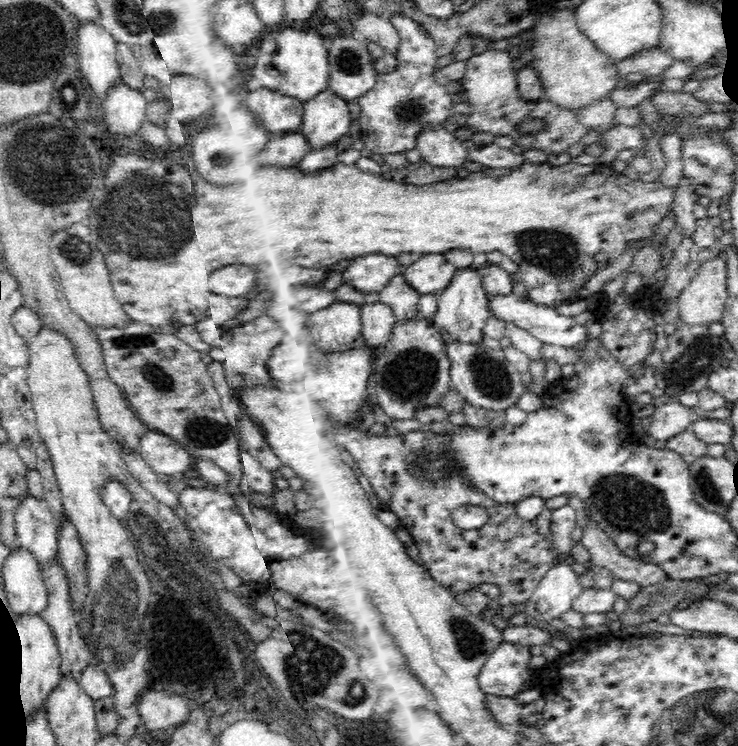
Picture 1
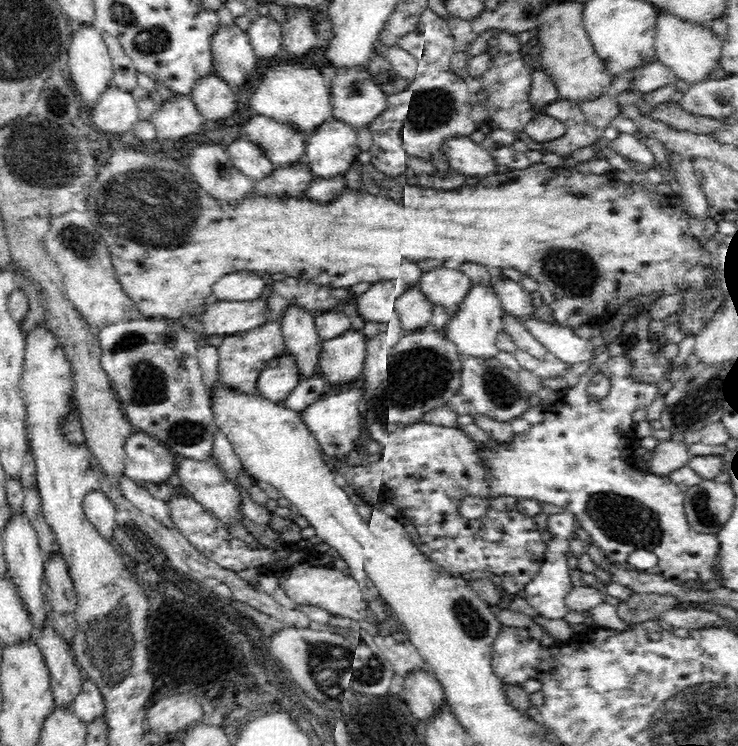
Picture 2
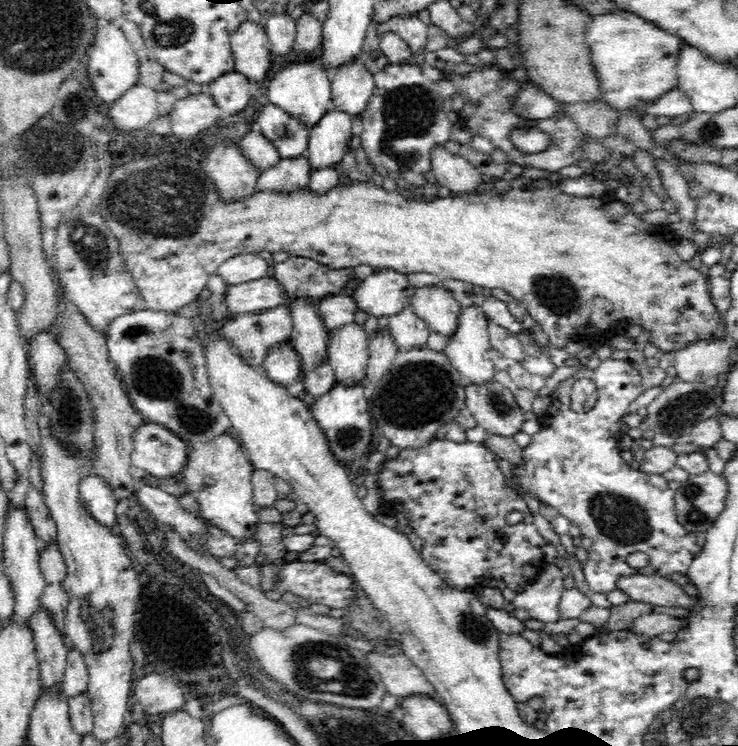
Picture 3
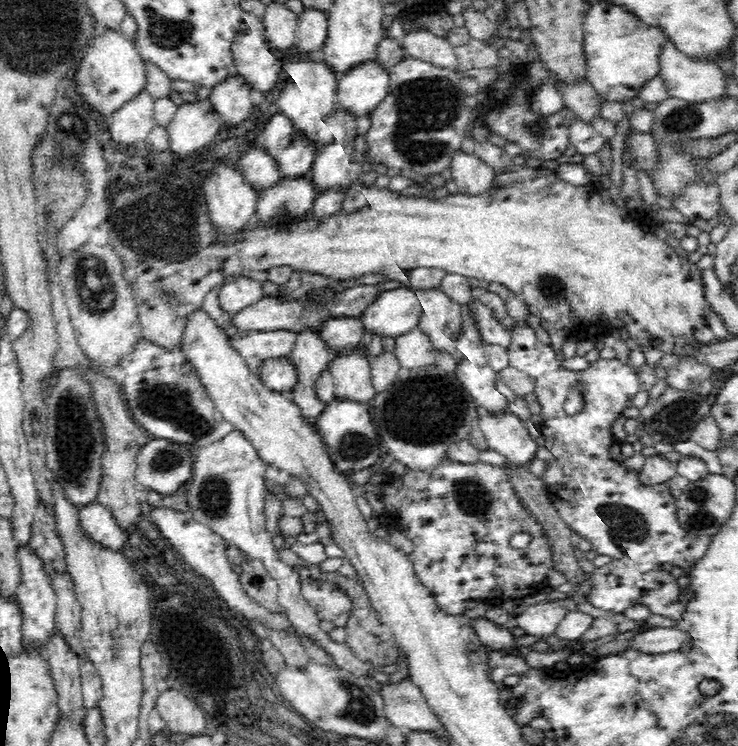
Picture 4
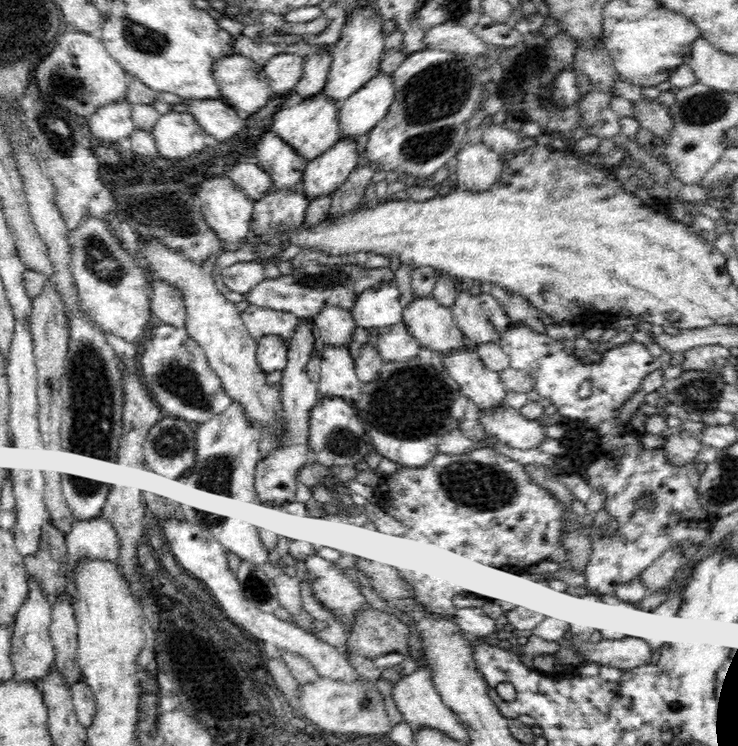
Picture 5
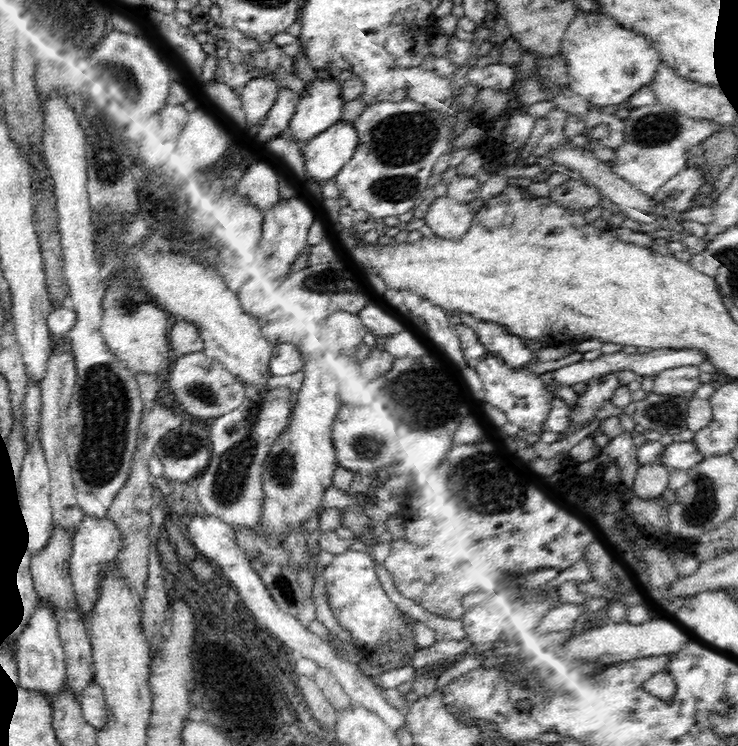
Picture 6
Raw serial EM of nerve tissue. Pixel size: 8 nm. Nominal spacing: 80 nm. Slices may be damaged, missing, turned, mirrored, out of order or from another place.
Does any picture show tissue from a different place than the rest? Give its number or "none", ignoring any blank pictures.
none

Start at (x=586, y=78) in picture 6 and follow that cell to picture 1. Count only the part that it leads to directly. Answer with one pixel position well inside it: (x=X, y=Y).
(x=624, y=18)

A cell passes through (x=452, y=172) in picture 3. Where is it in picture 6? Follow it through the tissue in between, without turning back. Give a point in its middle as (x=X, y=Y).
(x=449, y=220)

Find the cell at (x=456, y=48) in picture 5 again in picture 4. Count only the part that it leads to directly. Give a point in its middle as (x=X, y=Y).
(x=423, y=46)

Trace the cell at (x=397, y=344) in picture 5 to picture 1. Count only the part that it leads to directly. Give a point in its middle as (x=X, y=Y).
(x=404, y=299)

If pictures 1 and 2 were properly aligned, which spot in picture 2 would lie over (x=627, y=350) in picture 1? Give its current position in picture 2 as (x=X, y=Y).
(x=640, y=378)

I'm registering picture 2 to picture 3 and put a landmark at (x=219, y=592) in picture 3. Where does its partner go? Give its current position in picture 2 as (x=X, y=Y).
(x=237, y=605)

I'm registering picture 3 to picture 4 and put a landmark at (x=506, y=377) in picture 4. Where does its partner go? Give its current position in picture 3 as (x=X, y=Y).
(x=510, y=381)

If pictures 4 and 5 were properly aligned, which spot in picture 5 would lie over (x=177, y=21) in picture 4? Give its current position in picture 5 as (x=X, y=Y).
(x=153, y=28)

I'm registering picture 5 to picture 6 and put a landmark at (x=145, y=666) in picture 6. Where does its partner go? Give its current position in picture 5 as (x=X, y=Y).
(x=130, y=665)

